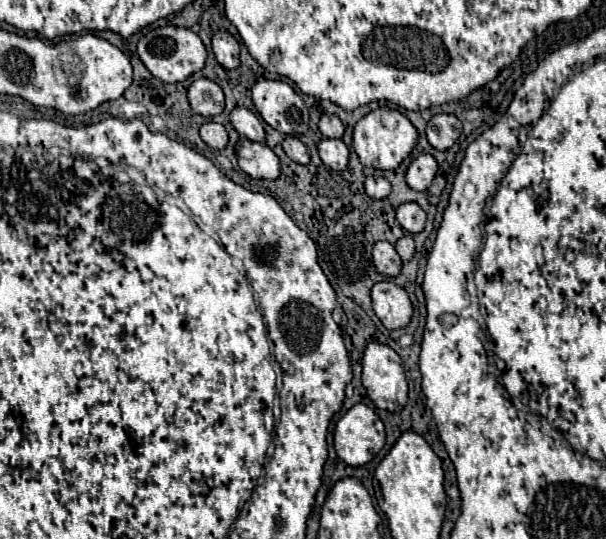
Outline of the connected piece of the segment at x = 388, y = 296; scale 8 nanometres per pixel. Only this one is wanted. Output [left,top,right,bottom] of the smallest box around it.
[372,280,414,330]

